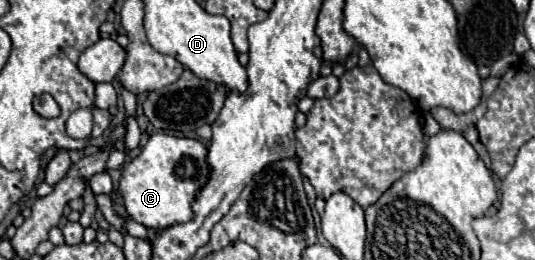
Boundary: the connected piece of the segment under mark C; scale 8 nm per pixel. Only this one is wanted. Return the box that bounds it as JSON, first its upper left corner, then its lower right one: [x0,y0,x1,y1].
[118,133,208,229]

